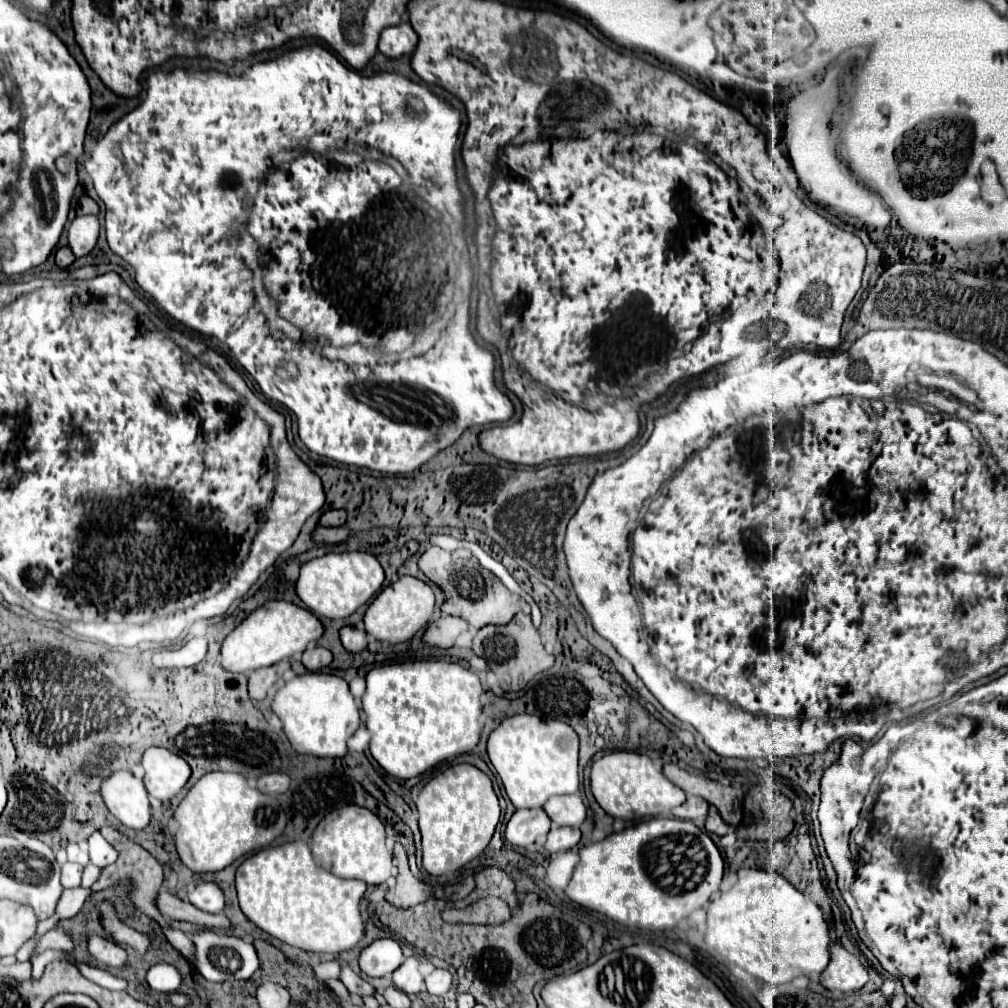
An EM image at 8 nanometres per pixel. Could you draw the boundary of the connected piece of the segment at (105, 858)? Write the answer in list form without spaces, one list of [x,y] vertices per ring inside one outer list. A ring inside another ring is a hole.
[[[98,831],[90,835],[88,847],[90,847],[90,863],[92,865],[102,869],[102,867],[106,867],[106,865],[116,861],[116,851],[102,839],[102,835]]]

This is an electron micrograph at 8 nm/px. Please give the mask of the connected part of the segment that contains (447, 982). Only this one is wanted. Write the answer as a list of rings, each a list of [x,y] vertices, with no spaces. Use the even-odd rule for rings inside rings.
[[[434,969],[426,977],[426,989],[430,995],[446,995],[452,987],[452,973],[448,969]]]

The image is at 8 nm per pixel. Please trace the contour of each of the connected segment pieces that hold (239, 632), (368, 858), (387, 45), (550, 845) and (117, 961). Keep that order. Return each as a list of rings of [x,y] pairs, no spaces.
[[[268,601],[264,607],[250,613],[222,643],[222,667],[236,673],[250,673],[260,667],[270,667],[294,653],[302,653],[310,641],[320,639],[324,633],[322,623],[306,609],[286,603]]]
[[[348,805],[328,813],[312,835],[312,855],[320,867],[334,873],[336,877],[360,879],[368,885],[380,885],[390,877],[392,855],[386,849],[384,823],[368,809]]]
[[[400,23],[394,27],[386,27],[380,35],[378,49],[386,57],[402,57],[406,53],[412,53],[416,49],[418,35],[414,33],[410,23]]]
[[[554,825],[548,833],[548,841],[544,847],[548,853],[560,853],[560,851],[568,851],[568,849],[576,847],[578,841],[580,841],[580,829]]]
[[[98,935],[88,939],[88,951],[92,957],[112,967],[123,967],[126,963],[126,951],[110,939]]]

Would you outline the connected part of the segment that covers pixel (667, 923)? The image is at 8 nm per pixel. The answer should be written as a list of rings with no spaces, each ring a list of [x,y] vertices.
[[[654,817],[644,819],[620,833],[612,833],[598,843],[580,849],[580,863],[566,887],[566,895],[588,909],[600,911],[606,917],[638,929],[666,931],[686,919],[692,911],[700,909],[714,891],[720,889],[724,875],[724,859],[714,841],[700,831],[692,821]]]

